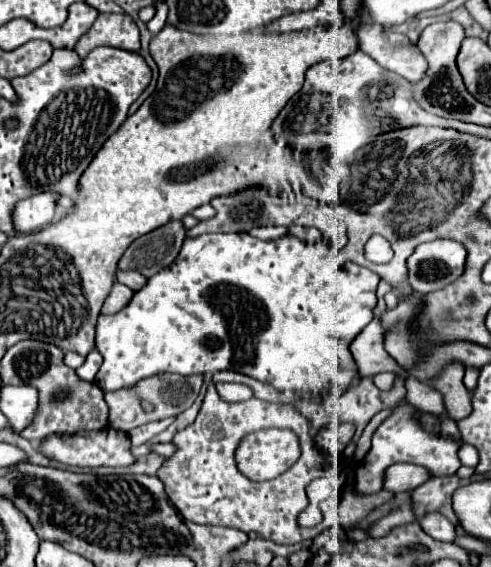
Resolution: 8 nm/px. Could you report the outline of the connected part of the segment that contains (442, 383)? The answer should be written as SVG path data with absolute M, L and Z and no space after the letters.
M451 364L447 366L433 382L439 392L443 392L447 414L453 420L461 420L469 416L471 412L471 396L467 394L467 388L463 384L463 366Z

